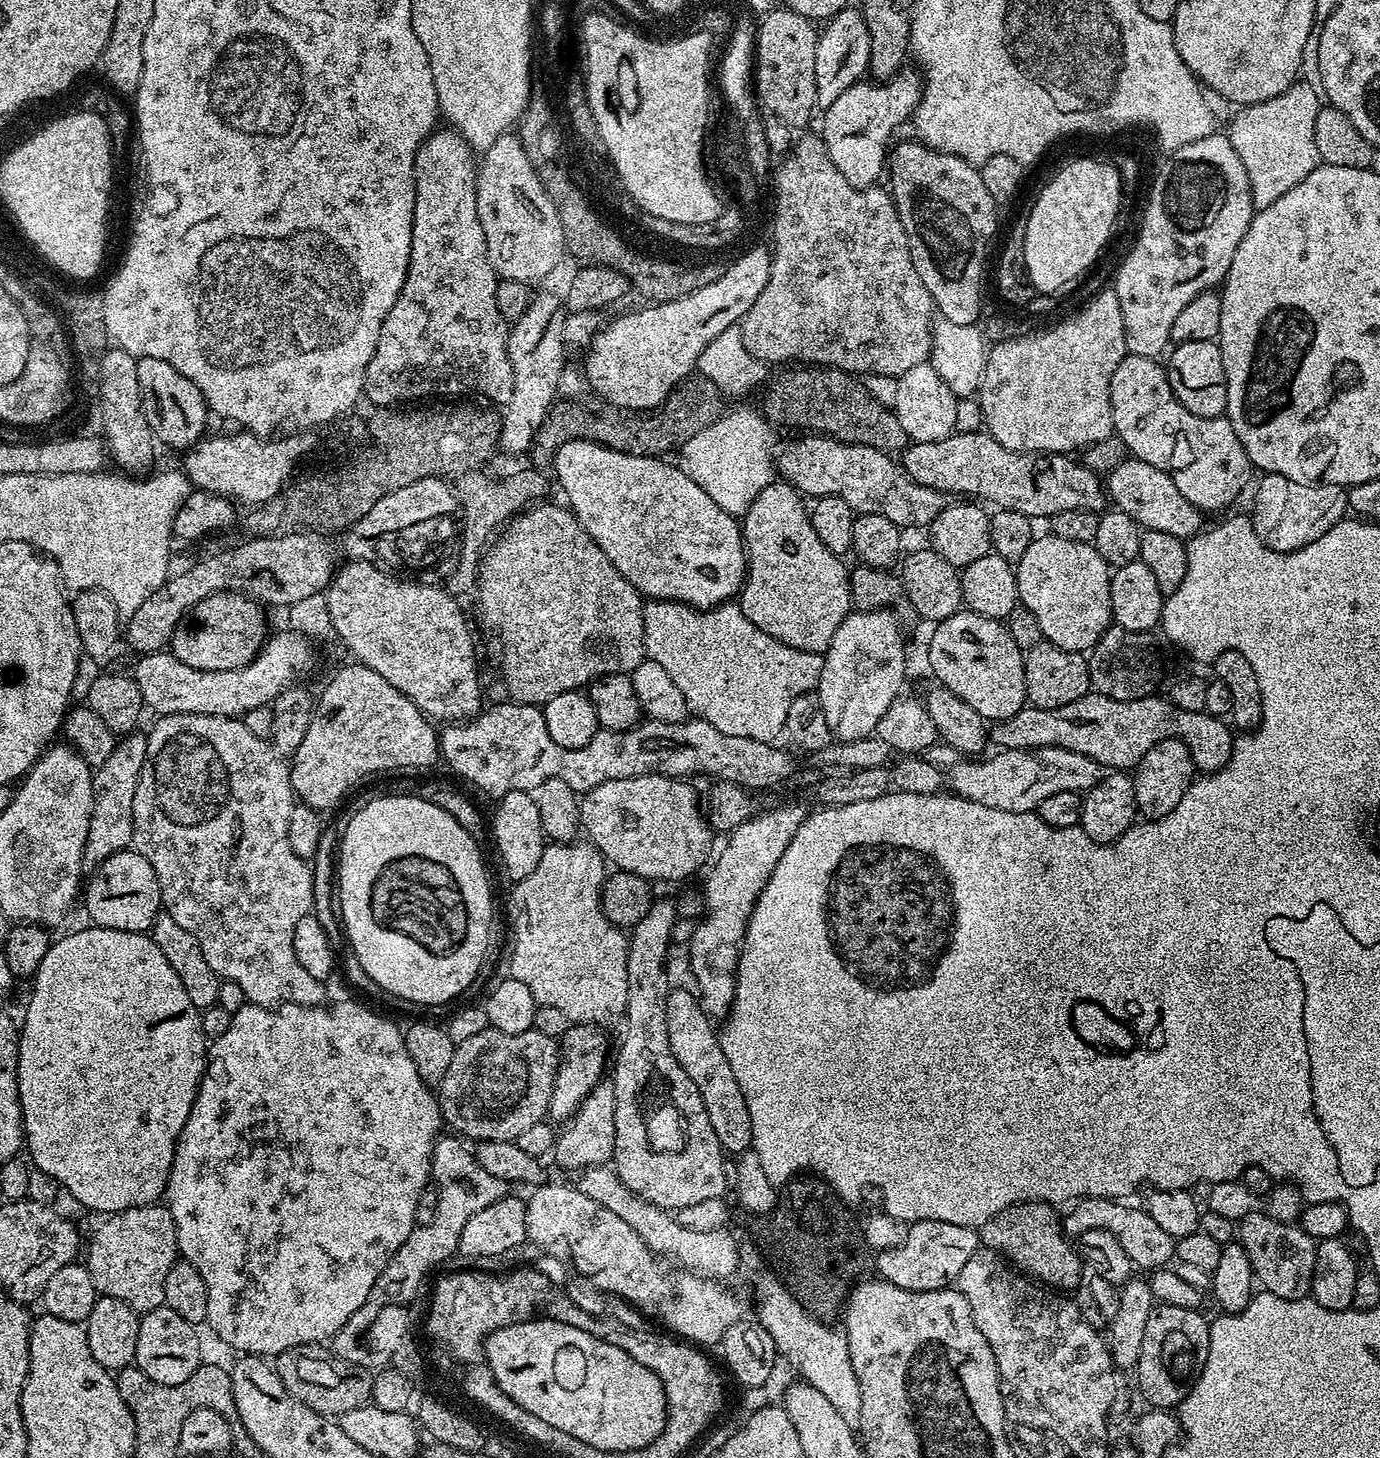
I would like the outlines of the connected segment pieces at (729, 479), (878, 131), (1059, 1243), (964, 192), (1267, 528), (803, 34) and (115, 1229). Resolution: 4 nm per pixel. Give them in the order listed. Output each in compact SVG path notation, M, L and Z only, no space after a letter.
M736 408L719 418L706 430L694 434L678 449L678 466L691 478L698 482L726 514L743 518L746 510L766 490L766 486L774 480L774 448L772 452L773 425L759 411L752 408Z
M901 70L890 80L883 82L861 82L850 86L830 106L823 109L824 145L830 154L830 162L842 170L842 178L855 188L870 188L886 172L884 147L892 136L892 131L911 117L920 105L922 80L909 70Z
M1042 1200L1012 1204L1006 1210L994 1214L994 1218L990 1218L990 1222L983 1224L978 1231L983 1247L998 1253L1011 1267L1049 1289L1079 1289L1085 1279L1086 1268L1082 1257L1073 1241L1065 1237L1061 1213L1051 1204Z
M912 140L902 141L896 148L897 156L890 160L892 201L896 203L898 218L902 218L902 226L910 242L914 270L918 270L918 278L922 278L926 290L930 290L935 311L943 319L966 328L981 319L980 291L984 288L984 263L988 260L988 243L996 232L998 205L982 183L982 174L977 165L961 156L935 152L927 144Z
M1265 473L1260 479L1250 511L1252 529L1275 552L1292 552L1317 541L1347 515L1347 489L1337 484L1298 483L1272 473Z
M777 7L759 21L756 33L756 55L754 57L754 92L769 116L782 118L793 130L800 127L817 111L816 87L814 86L814 54L818 39L817 25L802 14L792 12L788 8Z
M157 1202L127 1208L121 1212L113 1212L108 1220L92 1236L92 1241L86 1244L86 1263L90 1270L90 1278L94 1278L94 1286L100 1296L118 1298L126 1302L135 1312L141 1314L164 1307L166 1298L166 1274L170 1274L170 1266L178 1259L176 1247L176 1227L170 1210L163 1203Z

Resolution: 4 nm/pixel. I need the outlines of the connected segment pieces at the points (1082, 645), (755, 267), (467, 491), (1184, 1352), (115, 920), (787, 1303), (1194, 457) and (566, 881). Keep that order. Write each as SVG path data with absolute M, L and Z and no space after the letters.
M1043 535L1032 539L1030 546L1026 546L1026 554L1015 561L1020 604L1038 618L1047 643L1062 650L1087 653L1113 623L1110 565L1091 544Z
M767 247L752 248L749 252L742 253L732 265L729 263L720 278L688 297L664 303L652 302L647 305L649 308L628 312L609 324L607 321L592 337L592 343L586 349L588 357L584 360L584 372L588 375L589 386L596 391L593 393L605 404L613 404L616 408L637 414L659 409L666 397L697 371L702 350L706 350L706 346L710 346L710 342L714 342L718 334L743 321L750 306L754 306L758 294L762 294L766 282L770 282L771 265L772 253Z
M468 469L459 473L458 498L465 505L464 516L470 518L466 523L466 532L462 534L463 544L460 547L458 563L451 572L447 582L444 582L445 591L458 596L460 592L471 593L475 589L476 578L479 575L480 561L489 549L490 540L501 528L502 524L511 521L518 513L522 512L530 503L543 499L548 488L547 480L534 470L520 470L502 480L498 480L484 472L483 469Z
M1160 1304L1152 1309L1150 1319L1146 1322L1146 1335L1142 1338L1142 1354L1134 1369L1136 1384L1140 1392L1149 1400L1153 1409L1175 1409L1186 1398L1186 1394L1196 1384L1196 1379L1206 1366L1206 1354L1210 1350L1209 1321L1204 1321L1203 1311L1182 1306Z
M125 850L110 854L110 858L95 865L92 877L87 877L82 888L82 904L88 911L93 925L98 928L122 930L123 932L147 933L157 916L161 915L160 887L154 866L135 850Z
M771 1271L768 1272L762 1273L756 1280L755 1315L758 1322L768 1331L770 1338L774 1338L777 1353L783 1359L785 1356L800 1370L804 1375L801 1377L830 1401L830 1406L838 1410L847 1424L859 1425L862 1418L862 1390L858 1386L858 1374L854 1374L854 1366L850 1360L848 1339L839 1327L831 1328L831 1323L811 1316L800 1305L798 1298L792 1296L784 1281Z
M1129 354L1114 370L1114 378L1110 378L1110 410L1115 435L1135 459L1170 474L1178 494L1201 513L1220 512L1243 494L1248 479L1254 475L1252 463L1227 415L1202 418L1190 414L1178 402L1167 371L1156 363L1153 357Z
M591 842L549 843L538 866L526 878L511 885L508 916L512 919L511 979L524 983L534 994L537 1005L555 1006L574 1024L609 1026L621 1019L626 1010L626 958L628 936L614 926L602 910L600 895L606 879L604 855Z

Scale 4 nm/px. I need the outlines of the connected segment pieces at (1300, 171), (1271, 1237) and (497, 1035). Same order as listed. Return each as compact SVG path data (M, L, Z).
M1297 80L1282 94L1267 99L1266 102L1248 104L1239 107L1228 122L1228 137L1250 178L1251 198L1253 207L1260 211L1276 202L1287 190L1292 189L1302 179L1308 177L1321 164L1318 146L1314 143L1314 127L1322 103L1310 84Z
M1254 1210L1246 1214L1238 1222L1238 1243L1246 1250L1250 1258L1252 1275L1262 1283L1263 1291L1278 1294L1278 1298L1286 1298L1299 1302L1312 1291L1314 1266L1316 1265L1317 1241L1303 1227L1287 1220L1276 1220L1267 1211Z
M488 1027L482 1030L482 1034L474 1034L474 1038L466 1038L466 1042L456 1046L454 1059L446 1069L446 1078L442 1078L438 1086L440 1115L453 1133L469 1141L516 1141L522 1133L530 1130L530 1126L541 1123L547 1117L559 1069L560 1045L557 1037L538 1034L534 1027L522 1034L502 1034L502 1030Z

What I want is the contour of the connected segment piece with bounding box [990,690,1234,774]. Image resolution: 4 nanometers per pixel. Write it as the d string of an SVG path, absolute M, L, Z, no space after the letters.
M1089 691L1087 696L1078 698L1078 702L1070 702L1066 706L1058 706L1054 710L1025 706L1005 720L995 721L990 728L990 740L997 749L1026 750L1027 748L1065 748L1089 756L1098 762L1104 770L1132 770L1136 763L1144 757L1146 750L1158 746L1163 740L1181 740L1186 742L1190 754L1194 758L1197 769L1201 773L1211 774L1226 766L1232 753L1234 732L1219 716L1212 716L1206 711L1182 710L1174 706L1171 699L1153 694L1137 700L1119 700L1106 698L1101 692Z

